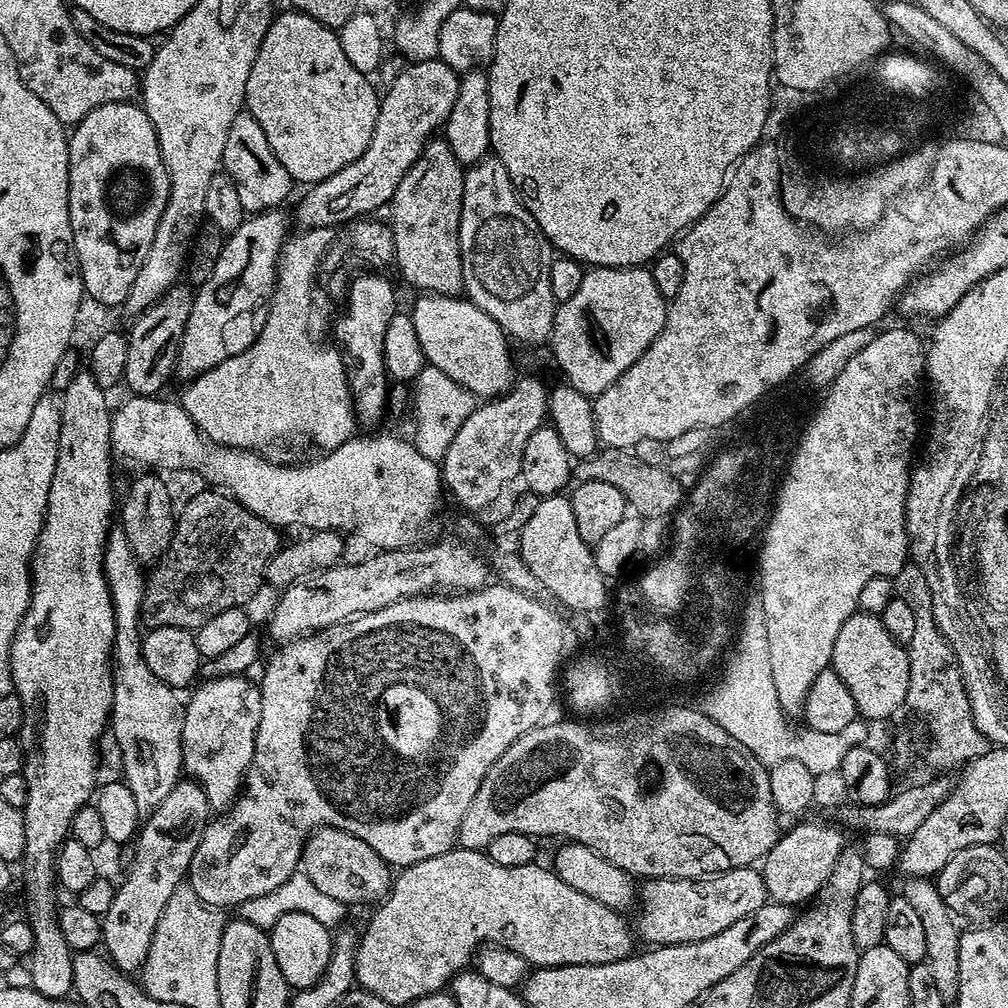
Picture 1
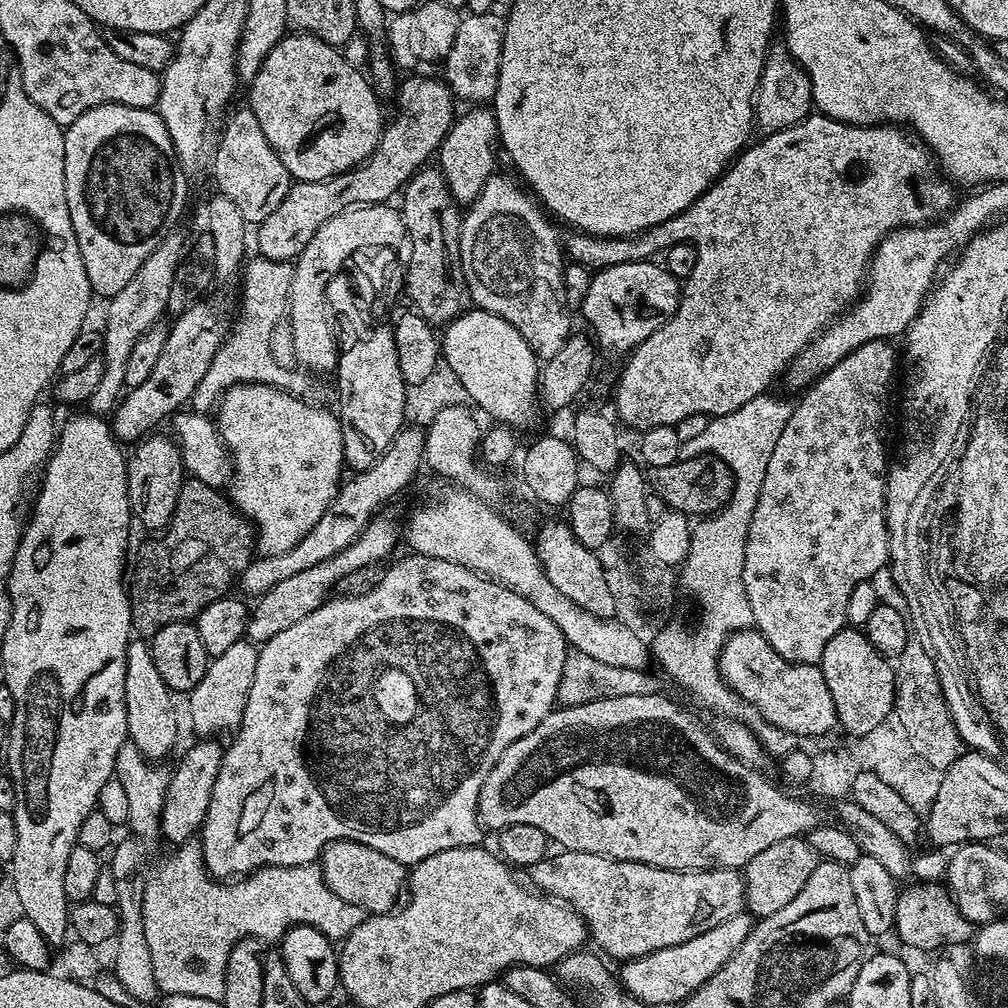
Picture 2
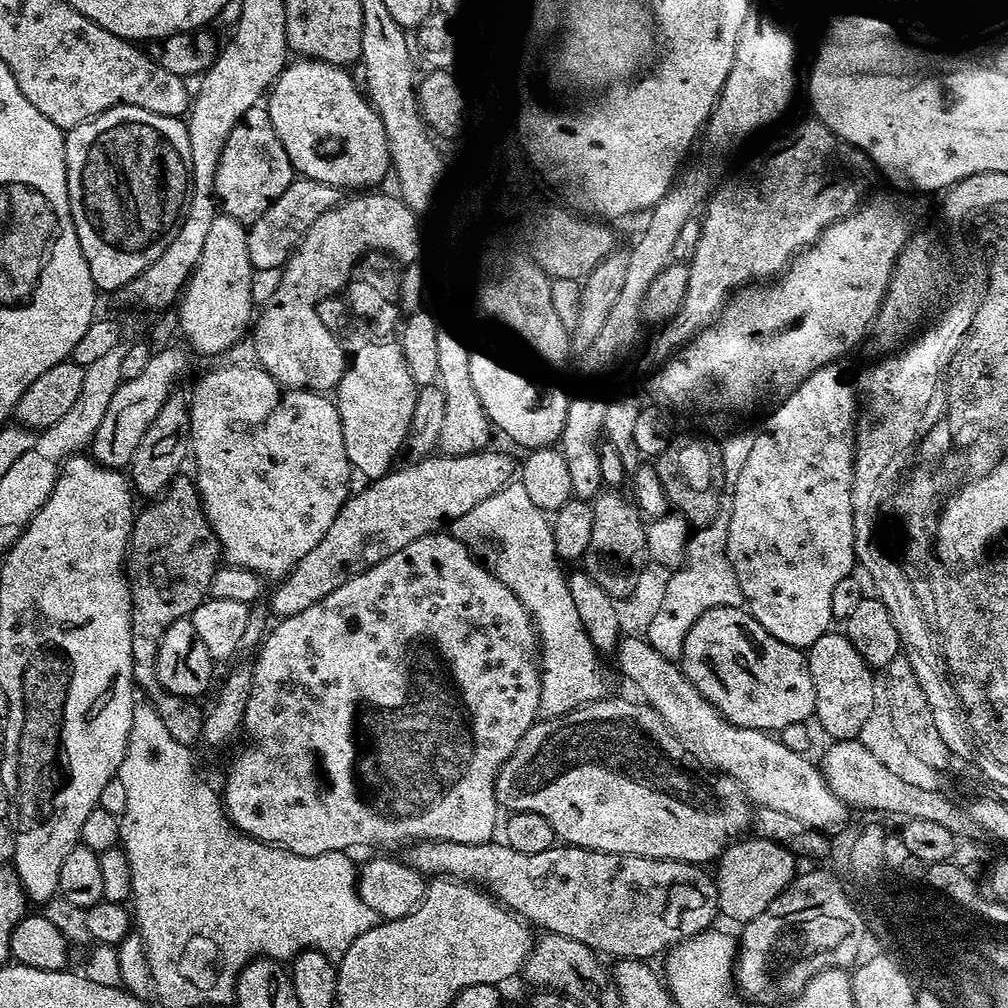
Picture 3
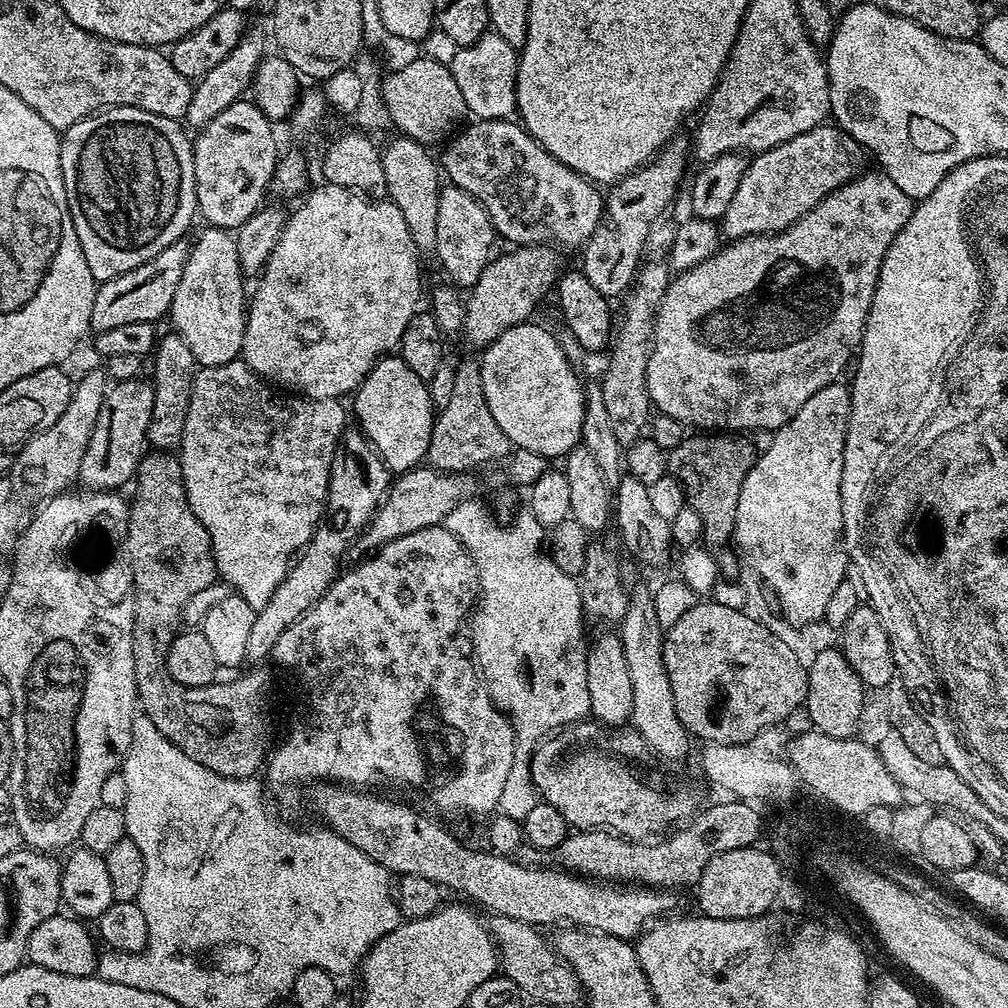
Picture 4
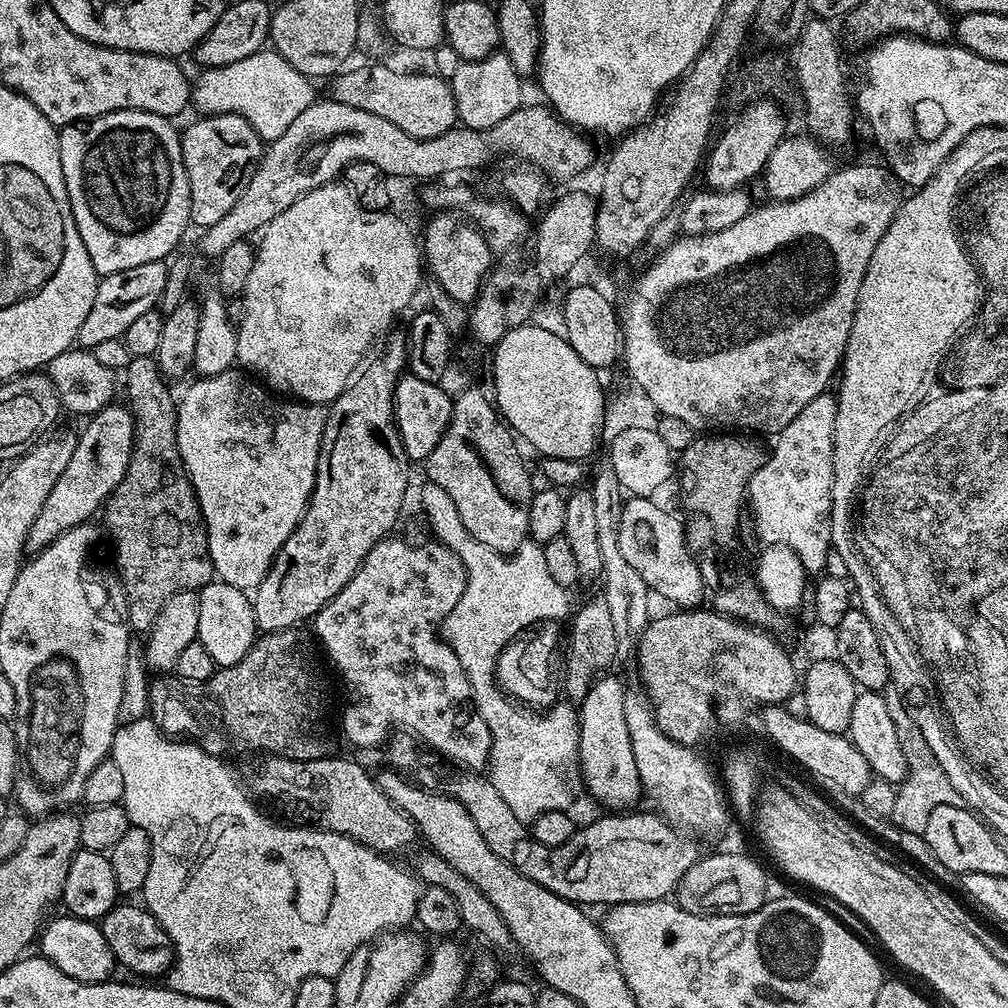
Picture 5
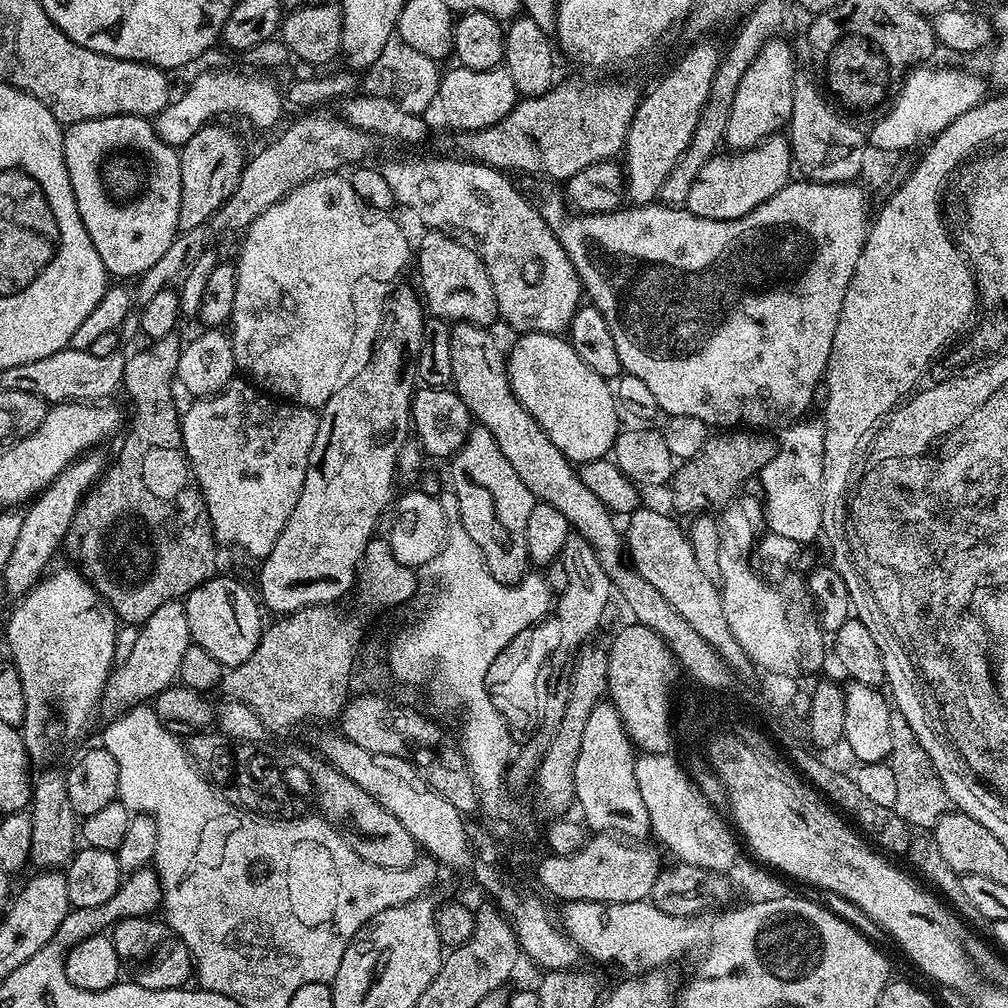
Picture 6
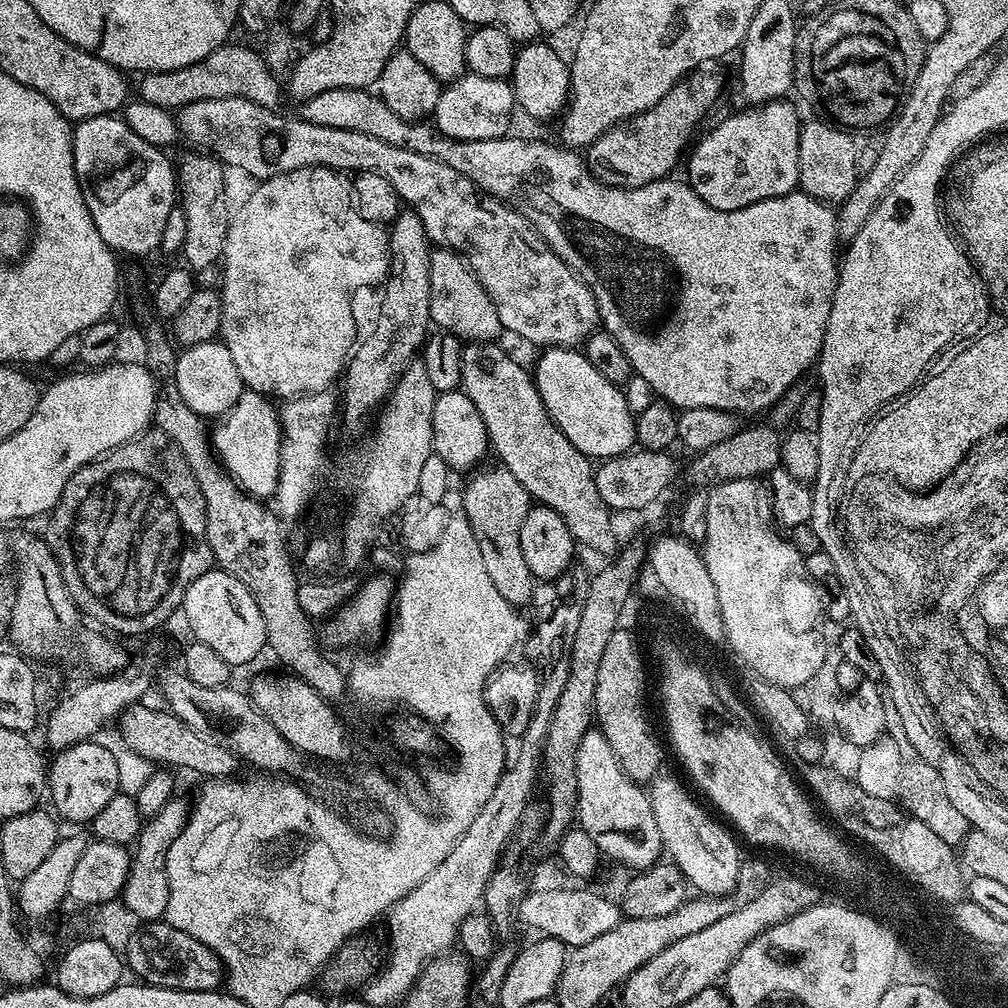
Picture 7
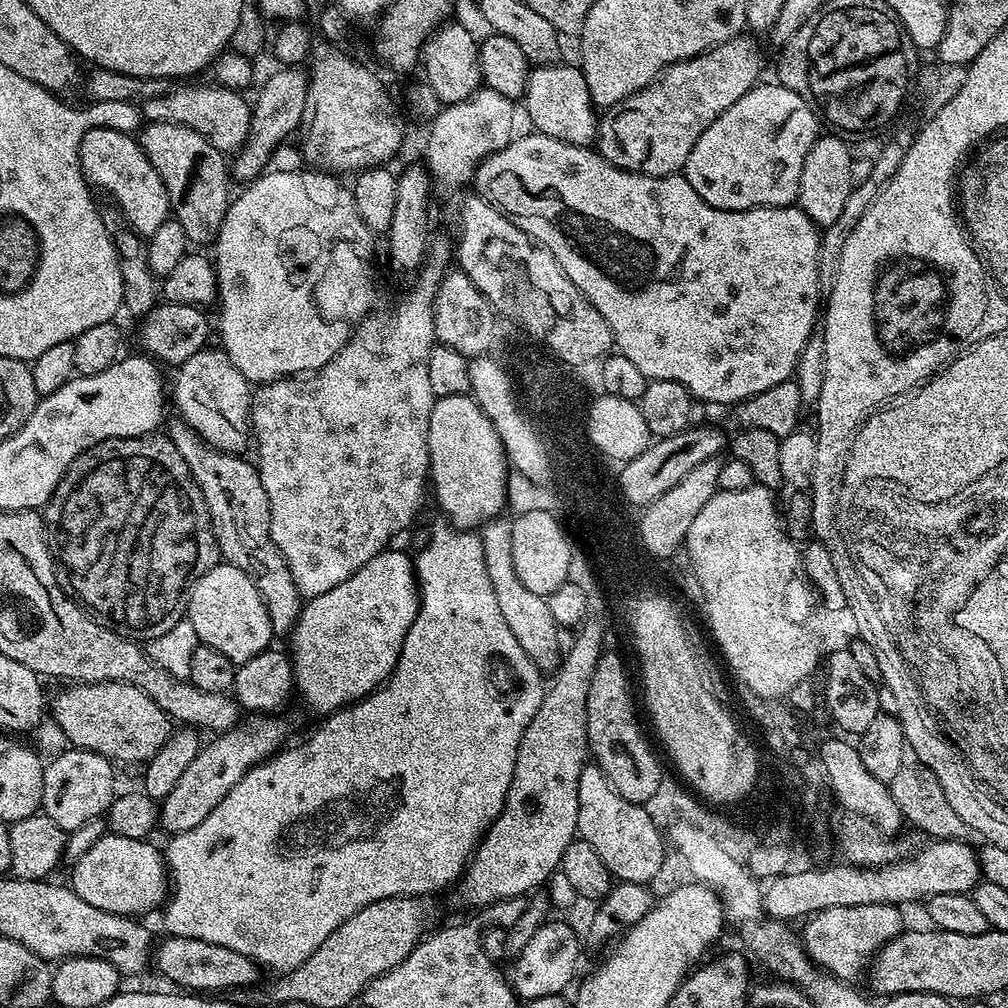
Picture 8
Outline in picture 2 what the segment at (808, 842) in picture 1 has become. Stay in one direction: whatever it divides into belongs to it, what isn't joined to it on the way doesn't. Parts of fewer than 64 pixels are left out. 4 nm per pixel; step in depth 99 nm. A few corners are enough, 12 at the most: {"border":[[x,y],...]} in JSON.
{"border":[[803,837],[784,839],[744,867],[755,917],[782,910],[818,857]]}

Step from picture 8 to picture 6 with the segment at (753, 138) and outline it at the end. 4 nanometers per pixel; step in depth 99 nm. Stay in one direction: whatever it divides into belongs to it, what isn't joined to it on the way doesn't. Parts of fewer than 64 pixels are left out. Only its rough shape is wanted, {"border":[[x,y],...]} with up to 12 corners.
{"border":[[783,135],[710,157],[686,203],[737,220],[793,179]]}

